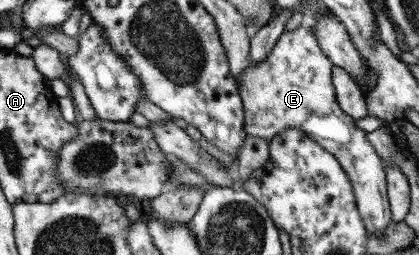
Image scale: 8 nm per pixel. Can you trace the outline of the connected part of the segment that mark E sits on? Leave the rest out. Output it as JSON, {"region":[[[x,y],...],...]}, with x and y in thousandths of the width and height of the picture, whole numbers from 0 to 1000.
{"region":[[[728,78],[699,122],[675,122],[661,165],[647,184],[637,227],[623,251],[601,251],[594,275],[568,314],[575,345],[578,392],[587,435],[589,529],[632,553],[680,514],[680,506],[709,506],[730,525],[742,553],[790,600],[826,675],[838,718],[838,753],[847,776],[847,816],[866,867],[874,910],[895,925],[912,925],[924,882],[933,871],[931,824],[921,776],[919,635],[895,604],[890,576],[871,533],[876,522],[847,494],[847,471],[823,447],[804,412],[800,361],[792,337],[792,298],[800,267],[795,251],[766,208],[759,161],[740,114],[740,94]]]}

